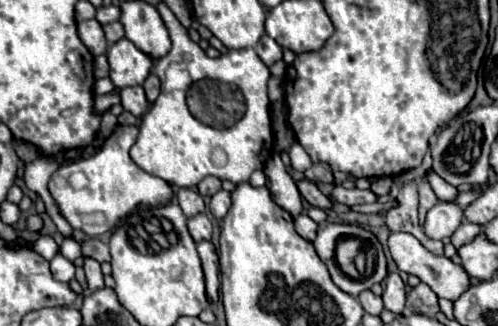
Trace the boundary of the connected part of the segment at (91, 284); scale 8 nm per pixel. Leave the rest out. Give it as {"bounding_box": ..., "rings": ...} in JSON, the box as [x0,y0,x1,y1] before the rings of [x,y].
{"bounding_box":[82,258,104,298],"rings":[[[84,258],[84,270],[86,270],[86,290],[82,292],[84,298],[88,298],[90,294],[94,294],[96,290],[104,288],[104,276],[102,276],[102,270],[100,270],[100,264],[92,258]]]}

